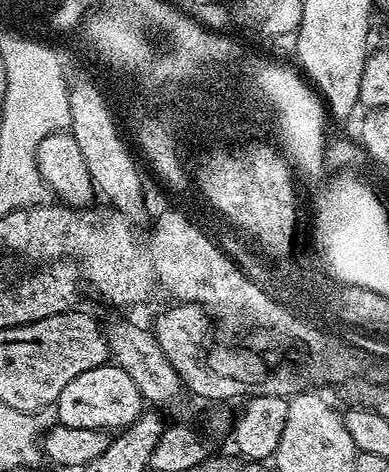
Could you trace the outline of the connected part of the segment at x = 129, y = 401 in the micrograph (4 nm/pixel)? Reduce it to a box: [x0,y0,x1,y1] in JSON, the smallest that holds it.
[55,363,143,431]

